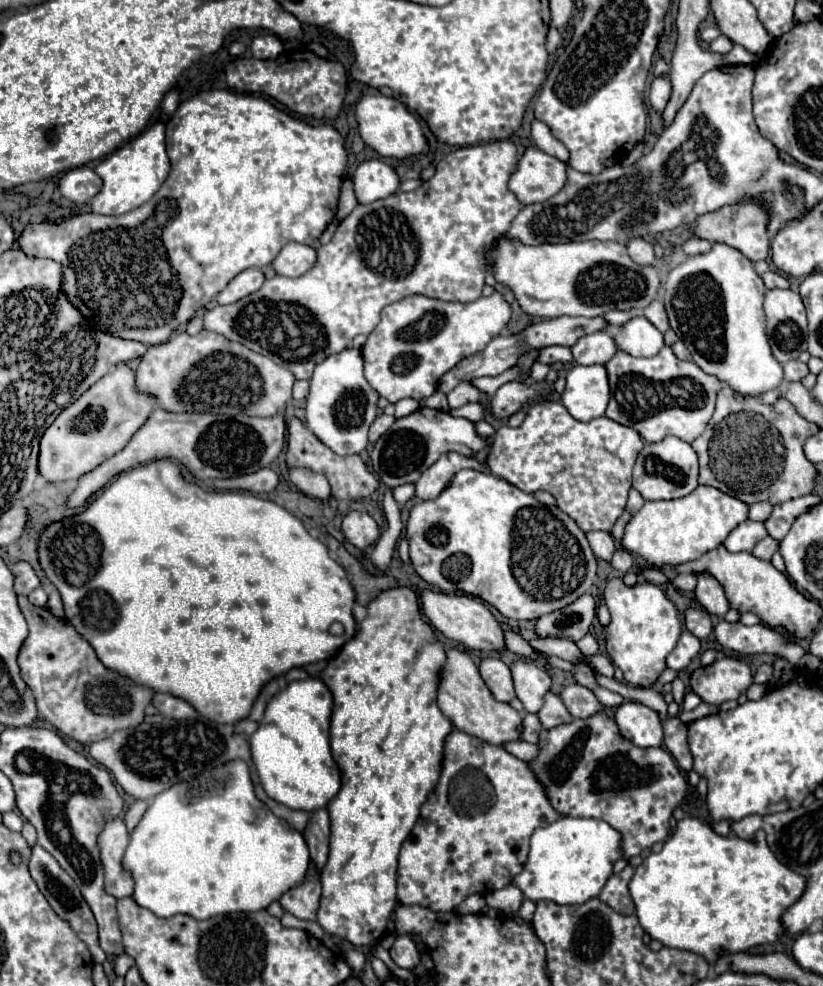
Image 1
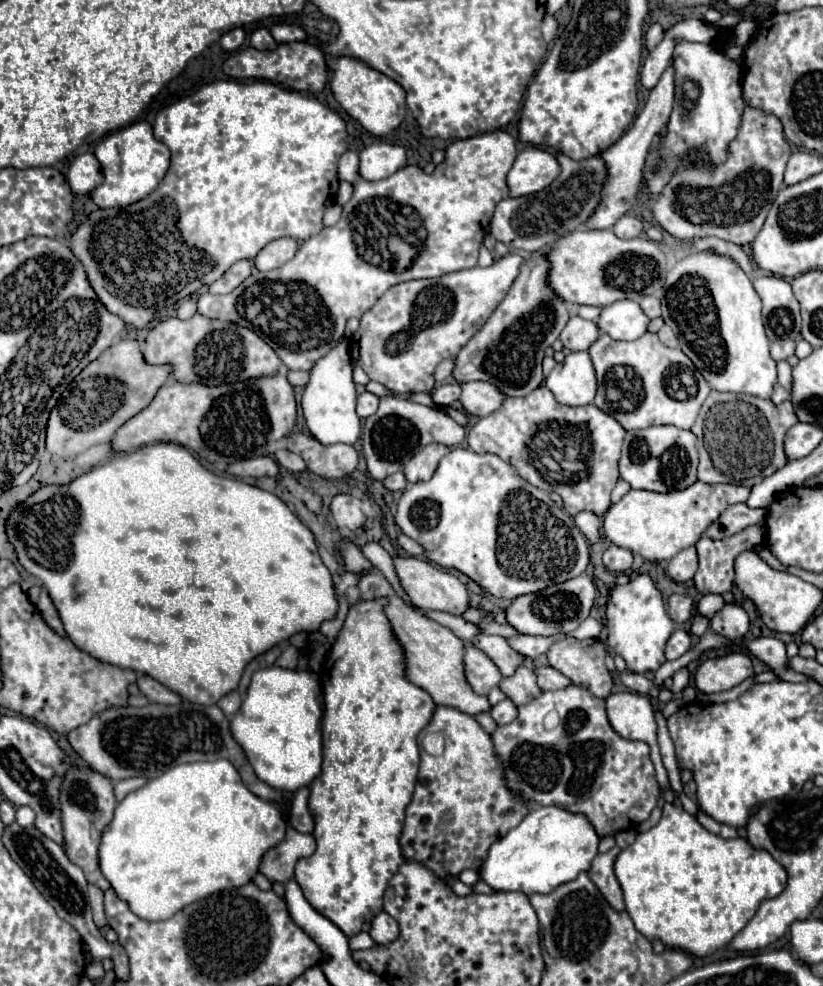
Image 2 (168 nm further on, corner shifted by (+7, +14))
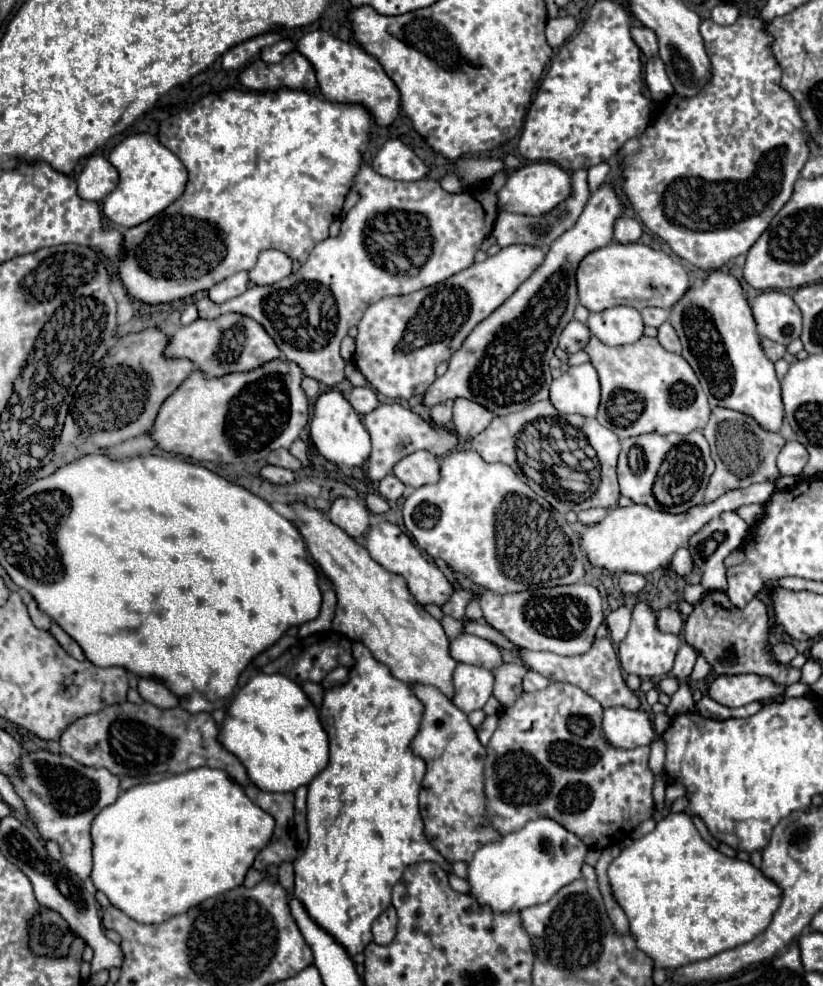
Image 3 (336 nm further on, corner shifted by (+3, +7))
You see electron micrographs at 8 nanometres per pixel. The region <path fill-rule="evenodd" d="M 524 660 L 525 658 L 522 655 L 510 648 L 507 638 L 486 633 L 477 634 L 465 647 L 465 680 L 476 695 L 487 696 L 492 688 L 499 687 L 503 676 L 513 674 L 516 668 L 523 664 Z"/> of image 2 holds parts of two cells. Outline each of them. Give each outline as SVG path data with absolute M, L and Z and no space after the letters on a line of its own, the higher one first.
M486 633L477 634L466 645L478 648L492 660L502 676L510 676L523 664L525 658L512 650L508 645L507 638L498 635L489 635Z
M470 645L465 647L464 675L476 695L487 696L490 690L499 687L502 674L484 652Z

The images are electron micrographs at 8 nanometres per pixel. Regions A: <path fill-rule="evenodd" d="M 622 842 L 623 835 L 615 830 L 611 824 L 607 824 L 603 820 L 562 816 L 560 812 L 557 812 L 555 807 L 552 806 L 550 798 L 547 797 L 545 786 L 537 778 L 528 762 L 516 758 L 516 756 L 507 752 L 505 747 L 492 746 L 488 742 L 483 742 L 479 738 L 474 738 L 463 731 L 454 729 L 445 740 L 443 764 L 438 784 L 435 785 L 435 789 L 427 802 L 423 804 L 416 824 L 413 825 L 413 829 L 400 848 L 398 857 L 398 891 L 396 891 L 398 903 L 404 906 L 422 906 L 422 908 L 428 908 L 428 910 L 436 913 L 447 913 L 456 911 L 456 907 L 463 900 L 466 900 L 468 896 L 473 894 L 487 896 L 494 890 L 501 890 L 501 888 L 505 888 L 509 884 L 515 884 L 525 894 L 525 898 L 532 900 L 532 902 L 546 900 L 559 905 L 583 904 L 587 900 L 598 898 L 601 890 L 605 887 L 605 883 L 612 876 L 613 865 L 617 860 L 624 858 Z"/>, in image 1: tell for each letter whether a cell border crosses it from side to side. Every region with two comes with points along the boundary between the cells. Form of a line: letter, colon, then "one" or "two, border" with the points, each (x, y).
A: two, border (561, 814), (551, 823), (537, 827), (532, 832), (527, 859), (512, 883)

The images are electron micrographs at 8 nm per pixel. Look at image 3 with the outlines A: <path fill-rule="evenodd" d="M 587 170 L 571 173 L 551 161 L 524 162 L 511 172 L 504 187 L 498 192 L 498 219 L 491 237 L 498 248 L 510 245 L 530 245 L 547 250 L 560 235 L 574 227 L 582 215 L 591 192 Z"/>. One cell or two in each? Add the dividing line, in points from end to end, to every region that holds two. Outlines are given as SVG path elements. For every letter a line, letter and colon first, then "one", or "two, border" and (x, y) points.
A: two, border (570, 173), (569, 194), (546, 212), (532, 215), (512, 212), (510, 210), (499, 210)

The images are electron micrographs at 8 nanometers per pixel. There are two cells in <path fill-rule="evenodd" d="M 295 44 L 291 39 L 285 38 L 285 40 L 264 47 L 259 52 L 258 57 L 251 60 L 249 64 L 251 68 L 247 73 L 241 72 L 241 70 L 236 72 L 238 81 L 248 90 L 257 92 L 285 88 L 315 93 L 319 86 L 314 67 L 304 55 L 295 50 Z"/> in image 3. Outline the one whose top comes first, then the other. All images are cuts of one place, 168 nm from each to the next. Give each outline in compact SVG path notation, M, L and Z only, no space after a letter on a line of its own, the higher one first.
M285 38L285 40L280 40L273 45L264 47L258 54L259 58L262 58L265 63L277 64L281 63L288 53L295 50L295 42L291 39Z
M292 50L291 53L285 55L283 61L277 64L265 63L262 58L255 57L249 64L251 68L247 73L237 71L238 81L244 87L251 91L271 91L276 89L293 89L300 91L316 92L318 91L318 82L316 72L312 63L304 57L299 51Z

